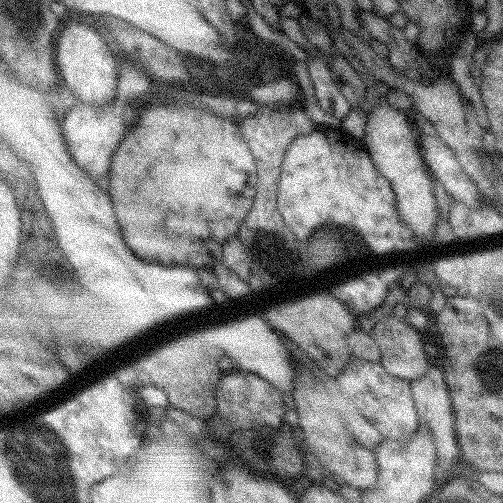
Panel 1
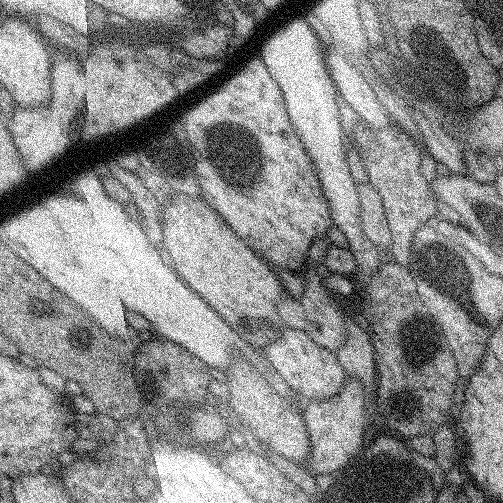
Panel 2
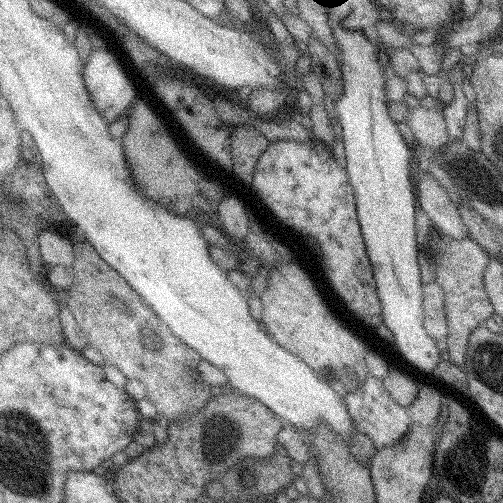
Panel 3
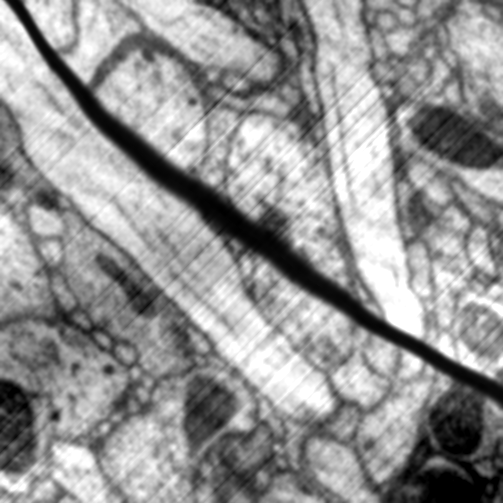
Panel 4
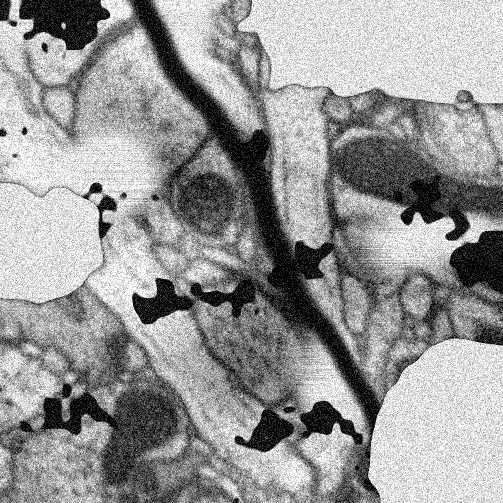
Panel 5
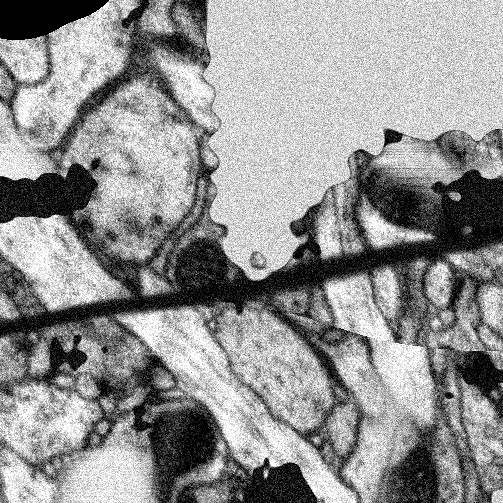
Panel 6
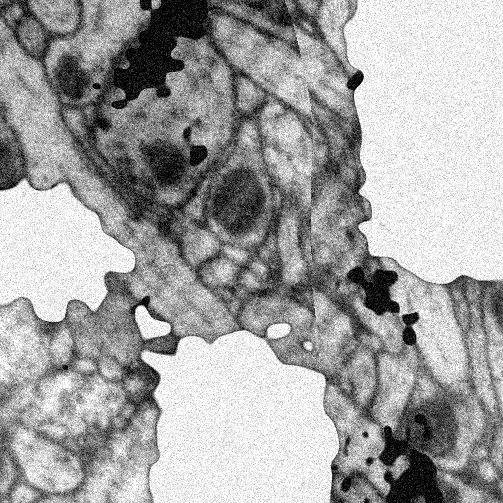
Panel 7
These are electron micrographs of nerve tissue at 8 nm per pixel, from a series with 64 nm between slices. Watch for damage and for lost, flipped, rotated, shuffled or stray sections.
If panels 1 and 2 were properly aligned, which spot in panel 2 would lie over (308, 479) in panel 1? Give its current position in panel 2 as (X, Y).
(234, 445)

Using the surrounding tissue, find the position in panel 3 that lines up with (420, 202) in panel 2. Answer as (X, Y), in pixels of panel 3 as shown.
(482, 302)

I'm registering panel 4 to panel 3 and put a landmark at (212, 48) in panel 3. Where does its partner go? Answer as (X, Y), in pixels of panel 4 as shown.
(184, 22)

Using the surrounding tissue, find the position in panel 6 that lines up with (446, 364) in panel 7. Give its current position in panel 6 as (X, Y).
(424, 422)

